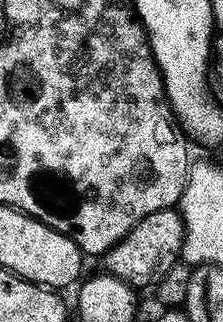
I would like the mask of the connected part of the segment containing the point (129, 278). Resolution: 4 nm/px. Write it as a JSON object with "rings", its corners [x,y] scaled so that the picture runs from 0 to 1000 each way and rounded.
{"rings":[[[735,643],[717,655],[673,661],[673,674],[637,674],[547,748],[529,748],[457,795],[462,839],[489,854],[529,860],[578,879],[601,898],[673,894],[744,860],[744,848],[807,804],[807,776],[825,758],[825,677],[803,652]]]}

